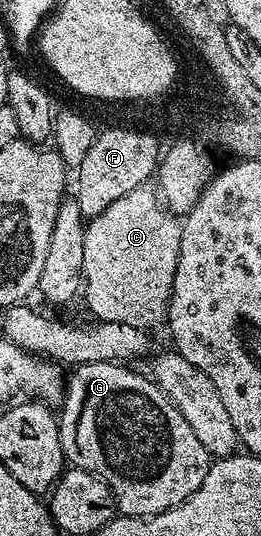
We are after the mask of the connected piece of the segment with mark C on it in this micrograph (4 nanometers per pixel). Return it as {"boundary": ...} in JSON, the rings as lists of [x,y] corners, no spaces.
{"boundary":[[[143,185],[132,189],[132,193],[124,193],[124,197],[120,197],[120,201],[112,201],[112,205],[108,205],[108,209],[104,209],[104,213],[100,213],[95,219],[87,222],[86,236],[84,237],[84,269],[82,270],[84,299],[86,295],[86,307],[94,314],[93,318],[103,323],[123,323],[124,325],[136,325],[143,329],[151,329],[150,327],[156,326],[161,319],[163,322],[170,310],[170,294],[174,284],[176,265],[180,257],[182,224],[179,216],[174,213],[168,213],[163,200],[153,190],[150,192],[148,188],[149,186]]]}

